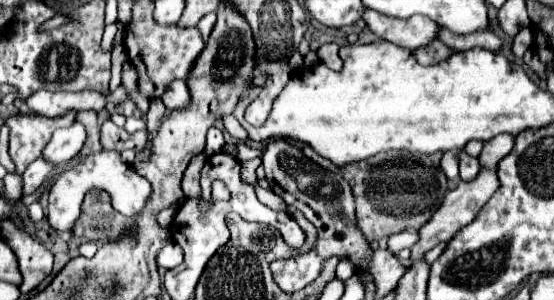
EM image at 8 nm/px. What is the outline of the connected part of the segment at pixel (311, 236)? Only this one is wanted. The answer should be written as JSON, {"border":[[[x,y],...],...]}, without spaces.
{"border":[[[296,213],[294,217],[296,217],[296,221],[300,223],[300,227],[302,227],[302,229],[304,229],[304,233],[306,233],[306,243],[304,243],[304,247],[302,247],[300,251],[302,251],[302,253],[308,253],[308,251],[310,251],[310,247],[316,243],[318,231],[316,231],[316,227],[314,227],[312,223],[308,223],[308,221],[302,217],[302,213]]]}

